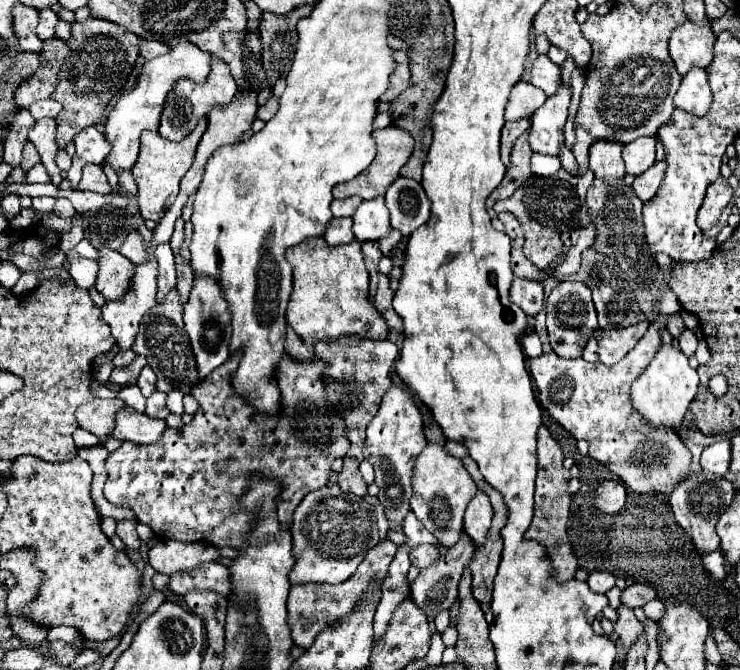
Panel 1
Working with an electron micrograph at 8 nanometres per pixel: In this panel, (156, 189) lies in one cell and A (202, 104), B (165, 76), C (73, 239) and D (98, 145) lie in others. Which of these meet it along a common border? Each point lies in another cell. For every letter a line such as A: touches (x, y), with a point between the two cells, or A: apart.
A: touches (184, 136)
B: touches (139, 145)
C: apart
D: apart

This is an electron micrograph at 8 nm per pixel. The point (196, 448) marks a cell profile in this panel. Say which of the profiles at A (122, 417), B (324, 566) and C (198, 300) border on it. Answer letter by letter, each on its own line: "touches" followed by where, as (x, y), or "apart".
A: touches (146, 444)
B: touches (301, 501)
C: touches (213, 370)

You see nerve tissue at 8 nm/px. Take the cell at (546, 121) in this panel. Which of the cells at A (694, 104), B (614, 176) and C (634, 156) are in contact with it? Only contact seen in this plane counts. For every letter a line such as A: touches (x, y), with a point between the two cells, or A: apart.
A: apart
B: apart
C: apart

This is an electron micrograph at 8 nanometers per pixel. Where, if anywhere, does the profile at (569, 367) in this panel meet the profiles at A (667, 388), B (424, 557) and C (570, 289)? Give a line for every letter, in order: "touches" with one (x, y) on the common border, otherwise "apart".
A: touches (633, 403)
B: apart
C: touches (564, 356)

